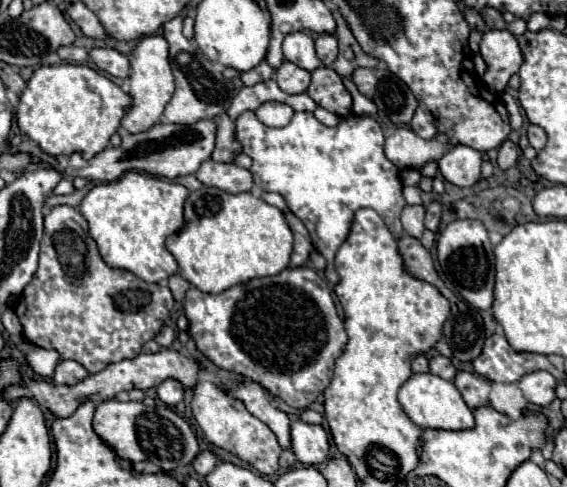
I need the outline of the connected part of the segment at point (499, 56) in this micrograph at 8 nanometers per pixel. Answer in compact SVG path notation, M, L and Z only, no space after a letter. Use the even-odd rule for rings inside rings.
M491 30L483 34L479 46L481 46L481 56L487 64L487 70L483 74L483 84L491 92L501 94L509 78L519 72L519 66L523 62L519 44L509 30Z

